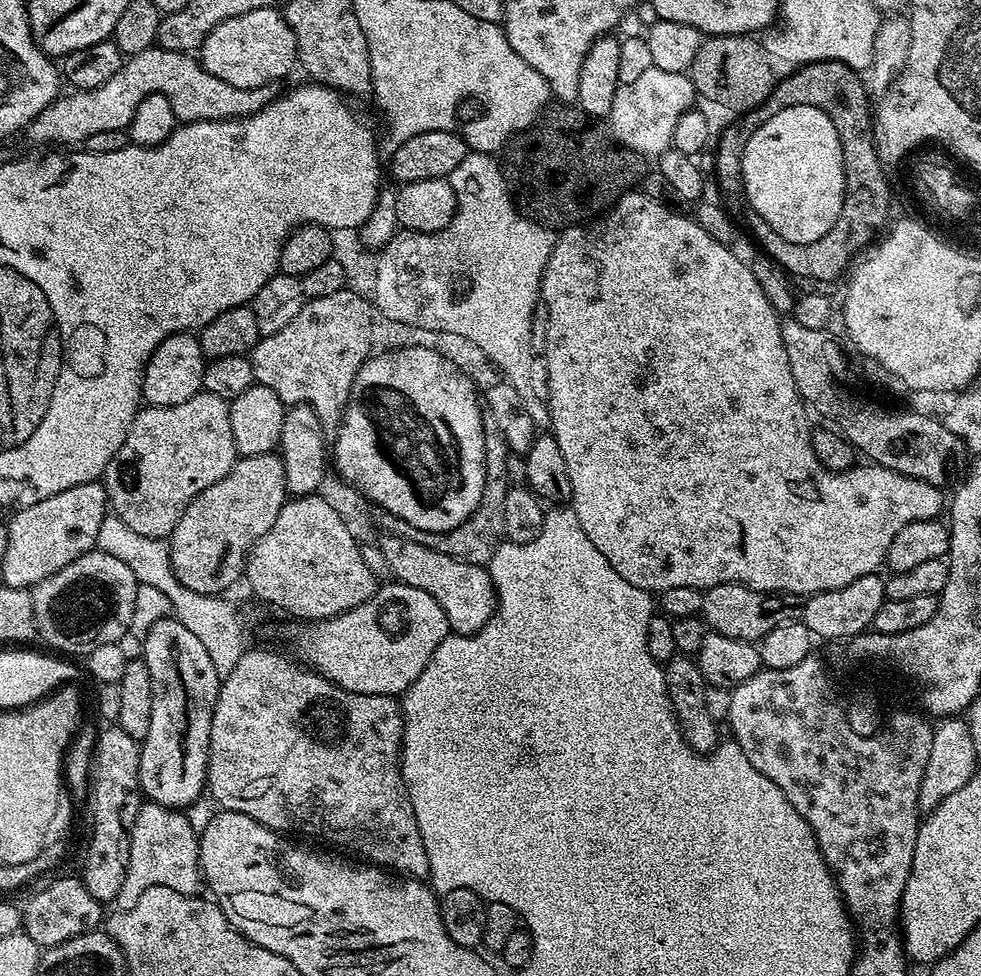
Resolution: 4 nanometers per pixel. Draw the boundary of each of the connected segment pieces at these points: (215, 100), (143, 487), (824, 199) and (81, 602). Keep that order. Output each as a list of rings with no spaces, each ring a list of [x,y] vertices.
[[[153,46],[142,50],[142,54],[127,57],[124,65],[118,70],[118,74],[102,82],[102,86],[91,90],[72,90],[69,91],[69,96],[67,94],[57,96],[53,104],[46,106],[46,110],[38,114],[38,118],[28,123],[26,136],[29,136],[36,144],[83,145],[84,140],[90,138],[90,134],[127,129],[129,122],[134,118],[138,102],[142,102],[144,98],[155,92],[167,98],[177,121],[187,122],[189,120],[238,120],[241,116],[249,116],[272,103],[278,95],[278,88],[276,84],[263,84],[257,88],[230,86],[230,82],[222,82],[222,78],[214,78],[214,74],[210,74],[210,70],[206,70],[195,55]]]
[[[201,390],[194,398],[178,402],[178,406],[154,408],[144,406],[137,411],[134,422],[114,458],[106,466],[102,483],[111,511],[130,530],[146,534],[146,538],[171,537],[178,518],[206,486],[214,486],[218,478],[226,478],[236,465],[238,453],[234,446],[234,430],[230,430],[229,401]]]
[[[798,105],[790,106],[770,118],[768,122],[764,122],[758,130],[754,131],[752,136],[746,143],[745,154],[742,158],[741,174],[744,176],[744,195],[747,197],[747,207],[751,209],[757,216],[761,216],[765,222],[772,227],[775,232],[782,234],[782,238],[786,238],[786,242],[791,244],[801,244],[802,242],[818,242],[818,238],[822,234],[826,234],[826,230],[830,230],[830,226],[834,226],[834,222],[838,218],[838,214],[842,210],[842,202],[844,201],[844,167],[842,166],[842,146],[838,138],[838,130],[834,130],[834,122],[830,122],[830,118],[822,110],[815,109],[814,106]]]
[[[99,550],[82,554],[74,558],[70,566],[62,566],[58,574],[50,574],[50,578],[32,585],[30,591],[34,602],[34,622],[39,639],[41,641],[44,639],[50,647],[57,648],[57,650],[52,649],[57,653],[67,654],[69,657],[87,657],[88,652],[98,650],[98,646],[118,644],[119,639],[133,627],[132,619],[136,616],[138,585],[134,578],[134,570],[130,570],[126,562],[114,558],[114,554],[106,554]]]

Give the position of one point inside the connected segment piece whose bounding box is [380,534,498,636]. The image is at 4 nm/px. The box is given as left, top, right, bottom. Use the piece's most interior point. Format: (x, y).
(466, 591)

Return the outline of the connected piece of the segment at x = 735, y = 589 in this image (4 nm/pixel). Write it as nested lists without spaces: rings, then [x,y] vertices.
[[[719,584],[704,592],[702,602],[702,619],[709,629],[718,634],[726,634],[726,638],[738,638],[739,640],[751,640],[759,642],[774,626],[782,626],[791,620],[799,620],[802,616],[801,597],[789,592],[763,592],[754,590],[745,584]]]

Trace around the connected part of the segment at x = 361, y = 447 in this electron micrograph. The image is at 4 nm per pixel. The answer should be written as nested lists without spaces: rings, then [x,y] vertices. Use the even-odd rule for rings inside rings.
[[[403,348],[397,352],[381,352],[373,355],[358,370],[356,381],[352,387],[352,396],[348,399],[348,405],[344,411],[344,419],[340,421],[340,427],[335,433],[335,436],[337,435],[336,444],[334,440],[330,448],[334,468],[340,471],[342,479],[356,484],[357,490],[366,499],[373,500],[377,504],[375,506],[377,509],[394,514],[401,525],[417,528],[423,532],[449,532],[462,526],[462,522],[466,522],[466,518],[470,518],[470,514],[474,514],[474,510],[480,505],[481,498],[484,497],[484,477],[486,475],[486,469],[484,469],[484,424],[486,428],[486,420],[482,415],[482,404],[478,399],[478,392],[476,396],[476,391],[478,391],[477,385],[458,367],[455,360],[438,354],[434,350]]]

